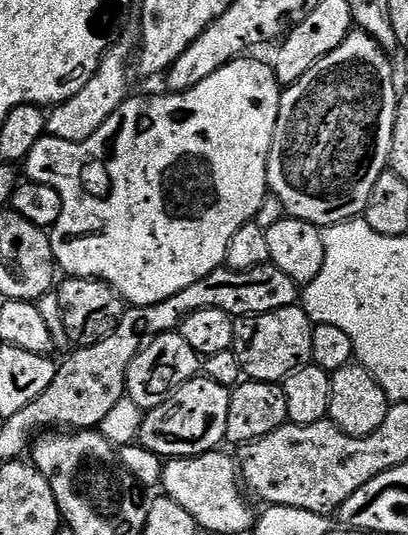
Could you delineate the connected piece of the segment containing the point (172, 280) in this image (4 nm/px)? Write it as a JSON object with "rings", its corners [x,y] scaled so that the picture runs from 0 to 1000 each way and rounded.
{"rings":[[[583,108],[551,120],[527,138],[498,146],[488,161],[478,161],[456,172],[414,172],[404,179],[336,179],[319,178],[203,265],[164,265],[154,258],[135,258],[113,250],[76,273],[76,288],[56,301],[56,329],[74,344],[113,344],[135,355],[145,355],[145,370],[154,370],[154,400],[145,400],[145,415],[125,430],[130,452],[130,480],[140,486],[140,499],[162,518],[191,516],[194,520],[223,520],[250,523],[282,540],[309,570],[338,576],[341,572],[370,572],[380,564],[400,564],[439,542],[458,542],[488,520],[507,520],[507,512],[529,508],[551,493],[556,482],[556,460],[566,460],[566,445],[586,432],[586,422],[620,415],[630,402],[645,396],[650,366],[662,364],[659,290],[664,288],[664,265],[674,258],[674,236],[684,221],[684,198],[689,196],[689,174],[694,161],[679,150],[669,135],[667,118],[640,112],[610,112],[613,108]]]}

